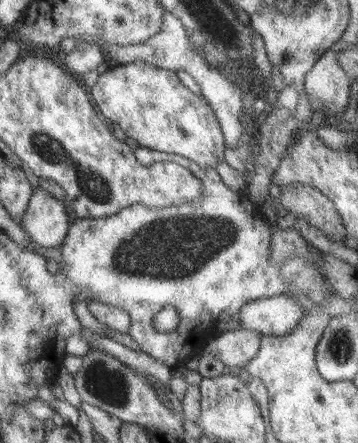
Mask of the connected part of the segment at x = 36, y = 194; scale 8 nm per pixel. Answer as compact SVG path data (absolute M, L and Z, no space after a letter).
M41 186L33 188L21 228L32 242L45 248L62 246L69 230L69 214L61 200L53 198Z

